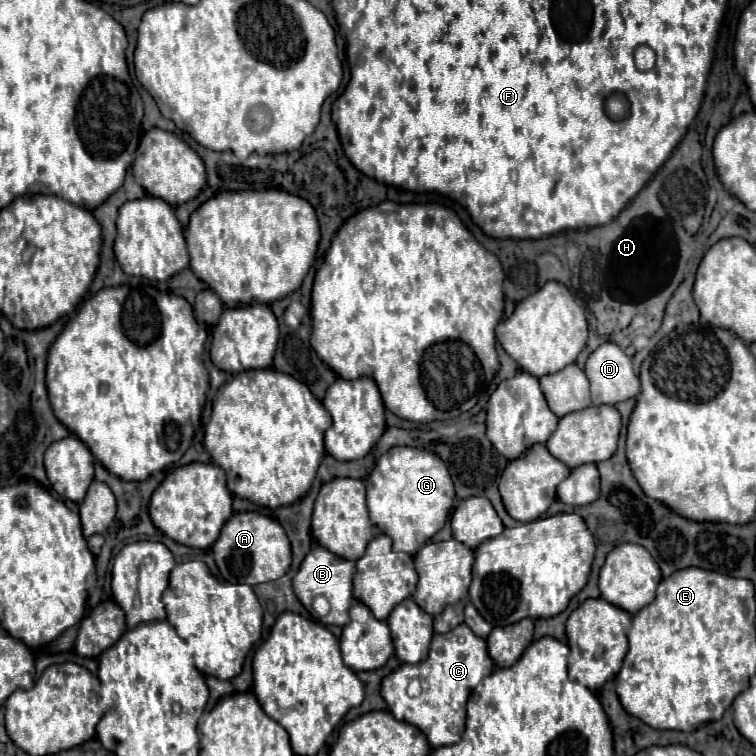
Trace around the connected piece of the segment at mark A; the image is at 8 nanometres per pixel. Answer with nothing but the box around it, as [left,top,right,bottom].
[213,511,291,585]

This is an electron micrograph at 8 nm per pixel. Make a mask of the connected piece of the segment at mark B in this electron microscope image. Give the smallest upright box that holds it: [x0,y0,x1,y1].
[293,545,355,627]

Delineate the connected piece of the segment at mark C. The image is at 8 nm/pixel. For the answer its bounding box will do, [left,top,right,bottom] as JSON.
[381,623,495,747]

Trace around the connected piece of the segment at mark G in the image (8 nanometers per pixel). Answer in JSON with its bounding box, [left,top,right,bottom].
[367,445,455,555]

